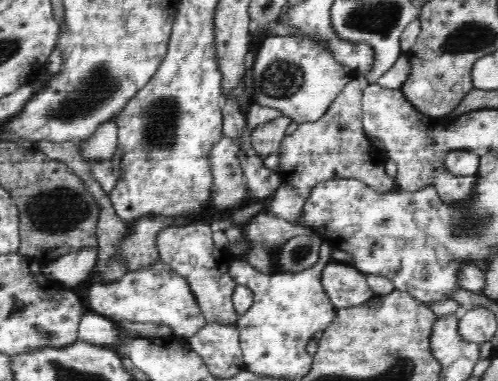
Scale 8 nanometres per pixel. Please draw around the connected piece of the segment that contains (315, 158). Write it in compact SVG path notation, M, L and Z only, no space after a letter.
M358 75L344 86L320 120L302 122L294 136L282 138L278 150L280 168L292 170L278 172L282 183L292 186L305 199L320 182L338 179L359 180L378 193L392 193L398 188L384 169L387 152L372 145L363 128L362 92L369 83L365 75Z

